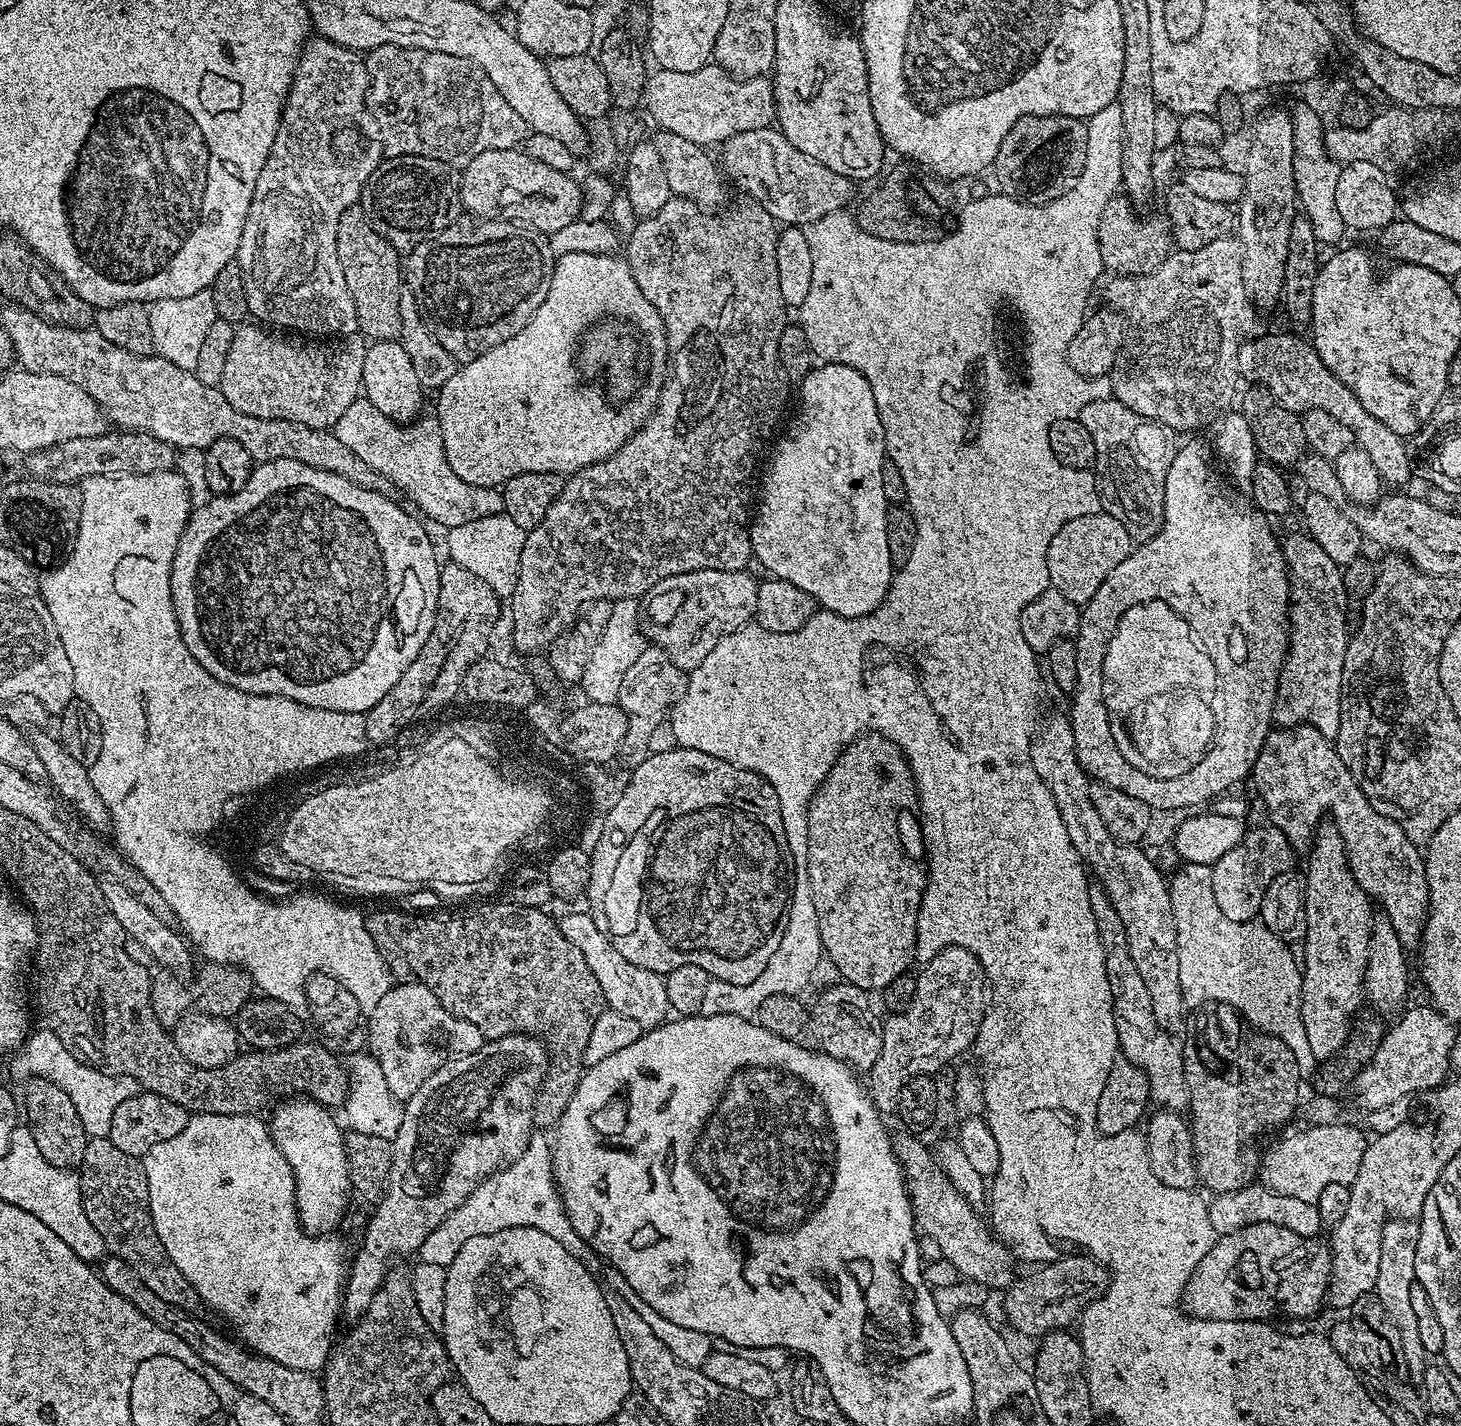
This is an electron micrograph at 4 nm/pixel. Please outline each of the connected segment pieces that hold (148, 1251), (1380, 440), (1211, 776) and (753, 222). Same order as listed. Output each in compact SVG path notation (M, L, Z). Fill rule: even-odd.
M93 1136L86 1146L86 1154L82 1154L78 1175L86 1218L90 1218L90 1226L98 1230L101 1245L111 1255L122 1258L122 1262L126 1262L126 1266L130 1266L130 1270L134 1270L134 1274L138 1274L138 1278L142 1278L162 1302L195 1313L196 1307L202 1304L200 1295L186 1278L182 1278L178 1266L170 1262L166 1246L162 1246L162 1238L158 1238L154 1230L143 1163L118 1150L109 1138Z
M1272 332L1269 336L1253 335L1244 341L1238 354L1238 366L1241 377L1252 386L1268 388L1286 410L1297 414L1303 414L1310 410L1324 410L1330 414L1330 418L1338 418L1342 426L1346 426L1352 432L1353 441L1366 454L1370 454L1370 462L1374 462L1374 470L1378 470L1381 481L1388 484L1404 484L1412 476L1412 460L1408 457L1408 448L1405 437L1394 434L1390 426L1382 426L1362 402L1318 358L1311 343L1307 339L1299 340L1288 332Z
M1192 440L1189 444L1181 443L1174 454L1174 462L1170 462L1170 470L1166 470L1166 490L1164 491L1164 521L1160 527L1160 532L1154 534L1154 538L1137 543L1132 549L1132 553L1122 562L1118 562L1118 566L1114 566L1114 570L1110 570L1110 574L1106 574L1106 582L1102 582L1102 586L1098 586L1098 591L1094 594L1094 598L1090 598L1090 602L1083 605L1080 613L1080 625L1075 634L1076 650L1078 652L1078 678L1076 679L1076 688L1070 693L1072 700L1072 712L1070 711L1070 719L1072 721L1072 729L1074 730L1074 746L1078 754L1078 762L1082 766L1082 770L1093 781L1105 784L1106 786L1114 786L1118 790L1122 790L1122 794L1130 794L1130 798L1138 798L1138 802L1142 802L1153 813L1172 812L1175 808L1190 808L1186 810L1196 810L1201 806L1207 805L1209 802L1225 795L1235 786L1239 780L1248 780L1253 766L1256 765L1258 754L1262 750L1264 740L1268 737L1268 733L1273 731L1274 721L1272 719L1272 711L1274 710L1274 698L1278 690L1278 678L1280 671L1284 665L1284 660L1288 656L1288 567L1284 561L1284 549L1279 539L1272 537L1272 528L1269 517L1261 512L1247 495L1244 496L1233 486L1223 475L1222 477L1216 473L1217 465L1214 463L1214 448L1211 443L1203 444L1200 440ZM1147 600L1161 600L1166 602L1166 606L1170 606L1178 615L1190 626L1193 636L1200 641L1200 645L1204 647L1205 654L1210 658L1210 662L1214 662L1214 670L1216 671L1216 679L1218 681L1218 696L1222 701L1224 699L1224 712L1219 717L1216 734L1212 738L1212 745L1208 747L1208 752L1201 760L1197 762L1190 770L1186 770L1186 774L1178 774L1178 778L1154 778L1150 774L1142 774L1142 770L1138 770L1138 766L1134 766L1130 762L1126 762L1123 747L1118 743L1116 745L1116 736L1112 733L1113 717L1110 715L1106 702L1104 701L1104 662L1108 658L1108 643L1114 634L1114 630L1118 626L1118 622L1122 618L1122 614L1126 614L1126 610L1130 610L1130 606L1141 604Z
M673 196L672 199L666 202L666 206L662 206L662 210L658 210L658 214L637 219L635 221L637 223L636 229L629 234L628 240L626 236L626 248L628 244L626 259L630 266L630 274L634 274L634 282L638 282L638 290L642 290L642 294L646 294L646 302L650 302L650 306L654 306L654 310L658 310L658 314L664 323L664 329L666 330L666 346L668 347L667 371L670 373L666 380L668 393L661 395L659 402L656 404L656 411L653 412L651 418L644 423L643 428L635 432L613 456L606 458L602 462L594 462L582 470L571 473L571 475L565 479L562 494L558 494L558 498L554 498L550 510L546 510L546 518L542 518L542 522L538 526L531 528L527 535L525 535L524 545L522 546L522 558L520 559L518 582L516 583L514 594L510 597L510 604L512 604L512 640L524 652L536 652L539 648L544 650L555 644L557 638L563 636L564 633L575 624L576 617L594 600L611 600L615 602L617 600L640 598L648 593L655 584L662 582L666 578L670 578L674 574L686 574L694 570L738 570L742 572L749 567L748 563L750 565L753 563L752 534L750 531L750 504L748 508L748 483L751 482L752 471L756 468L756 455L763 450L764 443L766 443L768 439L770 439L769 441L773 439L774 433L777 431L776 419L779 418L780 407L784 404L784 384L786 385L786 380L781 373L780 363L778 362L778 342L782 338L782 330L789 323L790 317L788 317L788 315L790 315L790 312L782 298L782 289L778 287L778 250L776 249L778 225L770 214L766 214L766 210L760 204L755 202L743 203L744 204L738 205L737 208L730 209L731 207L729 207L723 214L713 214L711 211L699 208L693 200L687 200L685 196Z

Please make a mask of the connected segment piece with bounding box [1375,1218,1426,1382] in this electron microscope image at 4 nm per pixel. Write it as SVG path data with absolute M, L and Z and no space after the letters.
M1389 1219L1382 1230L1382 1258L1378 1258L1378 1282L1375 1294L1378 1302L1386 1314L1390 1314L1394 1326L1398 1329L1398 1335L1402 1337L1402 1354L1406 1354L1406 1366L1408 1367L1408 1380L1412 1382L1423 1381L1426 1367L1426 1353L1418 1335L1418 1321L1414 1315L1412 1303L1410 1303L1410 1286L1416 1283L1416 1271L1414 1270L1414 1254L1418 1254L1418 1234L1420 1233L1420 1221Z

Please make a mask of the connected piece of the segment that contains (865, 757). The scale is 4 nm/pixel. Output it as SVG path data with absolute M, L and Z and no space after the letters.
M870 732L865 735L859 736L856 740L852 740L849 744L845 746L842 750L842 754L834 762L834 766L826 774L824 781L816 787L816 793L812 795L812 801L808 807L808 875L806 877L806 883L810 886L812 891L812 901L814 902L814 910L816 911L816 921L818 922L818 934L820 935L820 946L823 955L828 955L828 960L833 964L834 967L840 971L839 979L841 981L853 984L859 988L865 990L883 990L890 982L894 982L894 978L905 975L909 971L908 963L913 963L914 957L916 955L916 927L918 926L918 910L920 909L920 903L922 902L922 894L924 893L924 888L928 885L928 873L926 871L925 865L920 864L912 856L907 856L906 853L900 849L900 832L896 829L896 812L900 812L903 808L915 809L918 804L918 793L916 791L916 781L912 779L912 768L908 764L907 758L902 754L902 750L894 742L890 742L885 738L885 736L880 735L878 732Z

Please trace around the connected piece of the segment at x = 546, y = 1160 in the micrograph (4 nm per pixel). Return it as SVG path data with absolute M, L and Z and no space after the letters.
M533 1131L526 1150L522 1150L516 1160L511 1160L500 1171L486 1177L476 1187L474 1194L470 1194L470 1198L458 1206L458 1210L449 1214L437 1228L430 1230L418 1253L419 1263L447 1268L450 1262L454 1262L454 1254L458 1254L458 1250L462 1250L470 1238L478 1238L478 1234L494 1234L503 1228L526 1226L542 1230L542 1234L550 1234L550 1238L562 1242L562 1246L566 1246L574 1258L584 1263L588 1272L600 1274L600 1271L605 1271L604 1260L580 1237L578 1230L574 1230L566 1214L552 1176L550 1140L544 1136L547 1135L543 1131Z

